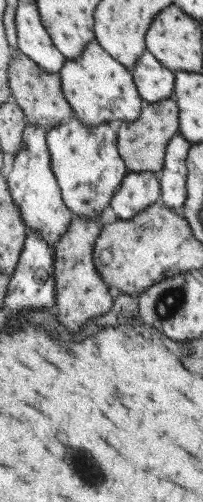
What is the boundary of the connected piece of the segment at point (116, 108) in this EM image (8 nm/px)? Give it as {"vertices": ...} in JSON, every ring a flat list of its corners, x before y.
{"vertices":[[98,41,88,43,80,58,65,59,59,73,64,97,82,123,118,125,122,121,135,121,140,116,144,100,138,94,131,71,112,58]]}

